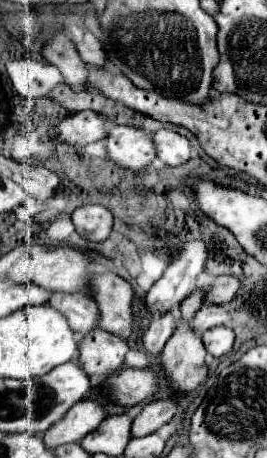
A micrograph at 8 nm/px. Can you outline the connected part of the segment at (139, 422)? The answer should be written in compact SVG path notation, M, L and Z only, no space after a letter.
M173 399L167 401L151 401L143 407L143 411L131 423L131 437L145 437L155 433L161 425L171 421L177 413L177 403Z

